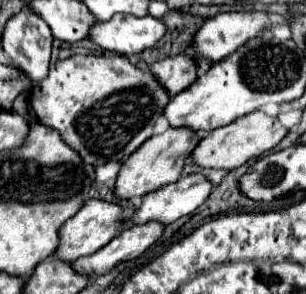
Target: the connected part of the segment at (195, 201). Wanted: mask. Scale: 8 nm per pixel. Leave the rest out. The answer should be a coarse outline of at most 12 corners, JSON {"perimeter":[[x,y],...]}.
{"perimeter":[[203,175],[179,177],[143,197],[125,225],[169,225],[211,193]]}

